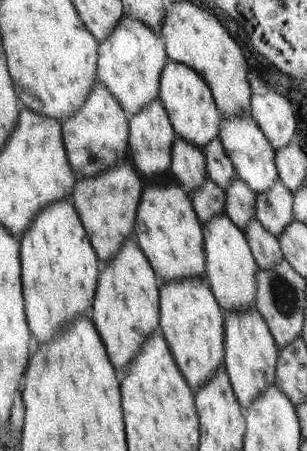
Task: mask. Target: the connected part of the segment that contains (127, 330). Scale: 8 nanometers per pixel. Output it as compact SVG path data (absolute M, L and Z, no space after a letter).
M136 238L125 242L119 257L111 261L99 278L91 320L103 338L111 363L121 374L125 373L129 363L141 353L149 338L161 330L161 284L150 258L143 253Z

